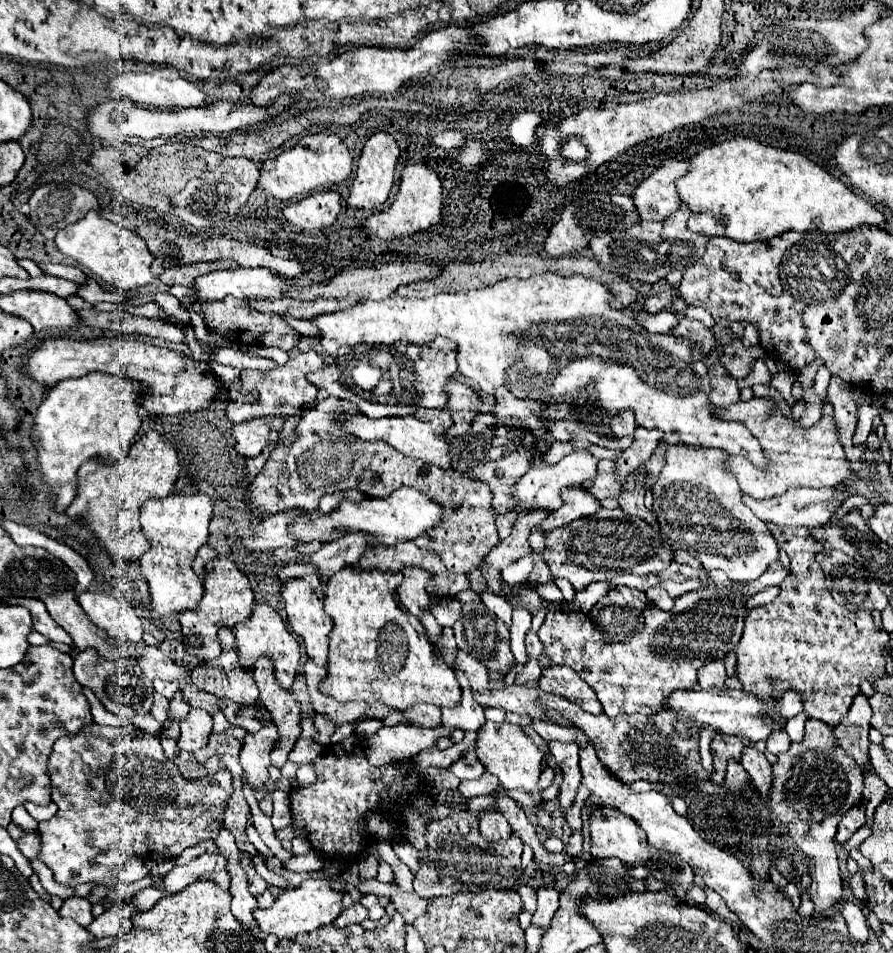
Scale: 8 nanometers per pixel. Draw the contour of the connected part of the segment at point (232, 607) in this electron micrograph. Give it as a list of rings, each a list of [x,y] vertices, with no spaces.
[[[219,556],[219,558],[211,560],[209,564],[205,564],[203,586],[205,586],[205,592],[203,592],[199,608],[193,610],[193,612],[183,612],[179,616],[185,650],[189,654],[197,656],[201,662],[203,660],[213,660],[221,654],[221,646],[219,646],[219,640],[217,640],[219,626],[233,628],[239,622],[247,622],[249,614],[253,610],[251,584],[249,584],[247,576],[243,572],[239,572],[237,566],[233,564],[233,560],[229,560],[227,556]]]

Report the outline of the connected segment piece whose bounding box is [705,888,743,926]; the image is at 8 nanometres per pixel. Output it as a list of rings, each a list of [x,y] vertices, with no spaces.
[[[705,890],[707,892],[707,908],[713,912],[713,914],[717,914],[717,916],[721,916],[723,920],[727,920],[727,922],[735,922],[735,924],[739,924],[739,926],[743,926],[739,920],[737,920],[737,916],[731,912],[731,910],[727,910],[727,906],[725,906],[725,900],[717,894],[717,892],[713,892],[713,890]]]

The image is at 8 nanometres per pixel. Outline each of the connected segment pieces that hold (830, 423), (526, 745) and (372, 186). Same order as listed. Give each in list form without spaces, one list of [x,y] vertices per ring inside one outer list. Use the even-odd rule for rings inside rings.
[[[751,398],[749,402],[739,400],[729,408],[709,406],[709,410],[713,410],[713,416],[717,418],[745,424],[747,430],[759,440],[765,456],[769,458],[769,466],[761,470],[741,456],[729,456],[729,470],[737,476],[739,488],[751,498],[781,496],[793,486],[833,488],[841,482],[847,482],[851,476],[851,462],[845,458],[843,446],[839,444],[835,420],[831,416],[823,416],[811,428],[801,428],[793,422],[793,418],[785,418],[777,404],[769,398]],[[769,410],[775,410],[775,414],[767,416]]]
[[[487,722],[481,726],[481,730],[477,730],[477,756],[483,762],[483,766],[487,768],[487,772],[495,774],[501,782],[501,786],[505,788],[519,788],[525,792],[537,790],[537,780],[541,776],[541,758],[543,752],[533,744],[533,740],[523,732],[521,726],[503,722],[503,724],[495,724],[495,722]]]
[[[387,132],[373,134],[363,146],[363,152],[361,152],[361,158],[359,158],[359,164],[357,164],[355,182],[353,182],[351,192],[349,192],[349,206],[365,208],[365,210],[381,206],[387,200],[389,190],[393,186],[397,160],[399,160],[399,146],[397,146],[395,138]]]

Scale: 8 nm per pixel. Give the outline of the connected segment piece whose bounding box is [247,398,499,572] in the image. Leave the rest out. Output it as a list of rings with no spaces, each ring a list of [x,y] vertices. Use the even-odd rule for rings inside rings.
[[[325,398],[317,404],[313,404],[311,410],[307,410],[303,414],[303,418],[297,426],[297,432],[295,432],[295,440],[287,446],[277,446],[273,450],[273,454],[269,456],[269,460],[265,462],[261,474],[247,488],[251,494],[249,510],[259,518],[287,512],[287,510],[295,510],[295,508],[311,512],[311,510],[317,510],[319,498],[329,494],[329,492],[357,488],[365,496],[389,496],[393,490],[397,490],[401,486],[409,486],[409,488],[417,488],[417,490],[425,492],[431,502],[437,502],[443,506],[442,521],[429,532],[429,538],[431,538],[429,548],[441,558],[441,562],[453,572],[467,572],[473,566],[481,566],[483,556],[489,554],[499,542],[497,528],[495,528],[495,514],[489,512],[489,504],[493,498],[489,486],[479,482],[479,480],[465,478],[465,476],[451,472],[451,470],[447,470],[447,472],[431,470],[421,460],[409,458],[409,456],[393,450],[393,446],[389,446],[383,441],[363,441],[359,438],[353,438],[351,434],[343,432],[337,422],[343,420],[345,416],[357,414],[357,412],[359,412],[359,408],[355,404],[339,400],[339,398]]]

